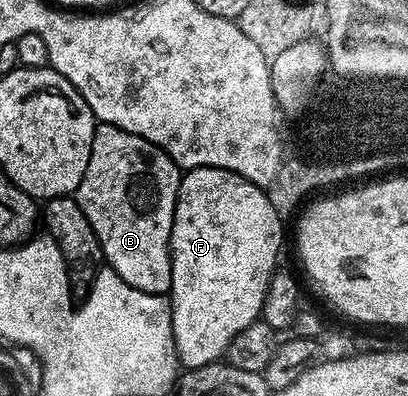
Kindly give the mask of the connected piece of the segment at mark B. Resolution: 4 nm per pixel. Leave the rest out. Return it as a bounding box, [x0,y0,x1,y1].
[74,123,181,296]

